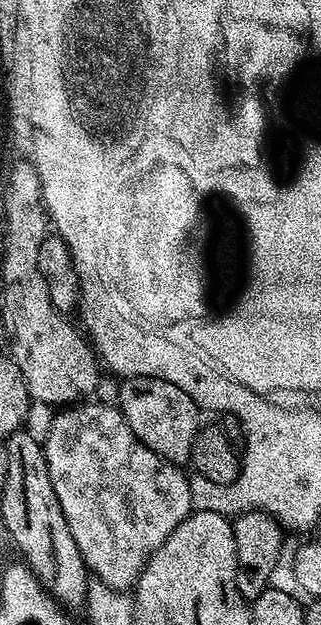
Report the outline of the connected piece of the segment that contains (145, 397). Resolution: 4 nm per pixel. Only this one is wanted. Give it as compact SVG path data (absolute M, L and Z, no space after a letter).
M128 376L122 383L117 388L117 407L129 430L133 430L133 434L137 434L137 438L161 458L180 466L186 465L191 458L193 438L201 427L199 405L185 394L185 390L173 386L173 382L165 382L165 378Z

